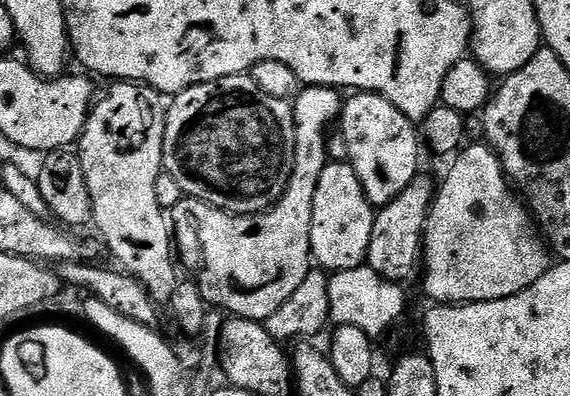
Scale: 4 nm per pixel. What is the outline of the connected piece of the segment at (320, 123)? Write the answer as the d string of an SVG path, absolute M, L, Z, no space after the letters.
M307 86L300 91L299 95L293 101L295 109L295 166L291 181L287 187L287 192L279 199L274 208L267 209L266 212L259 212L256 216L234 216L231 212L226 212L220 208L214 208L211 204L206 204L200 200L190 198L181 199L177 202L174 209L169 212L170 219L173 221L173 244L177 249L178 259L181 261L182 267L192 272L194 283L198 284L201 294L207 299L208 305L212 309L222 309L223 312L230 314L232 317L241 319L251 319L260 322L265 322L271 315L280 310L289 298L293 297L297 288L301 286L306 276L313 269L313 257L311 254L311 227L313 226L313 196L317 194L317 182L321 182L321 174L329 163L327 157L327 132L323 128L327 128L331 123L340 119L343 111L344 97L340 95L334 88L316 88Z

